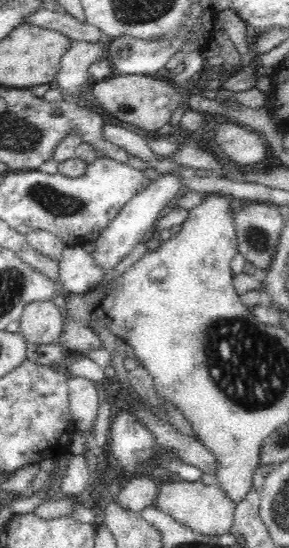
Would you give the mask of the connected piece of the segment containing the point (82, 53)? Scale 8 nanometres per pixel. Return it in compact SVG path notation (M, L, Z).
M70 39L70 50L62 55L60 68L55 76L62 100L81 105L78 99L82 94L80 90L90 82L87 70L90 64L106 56L108 44L109 41L91 44Z

